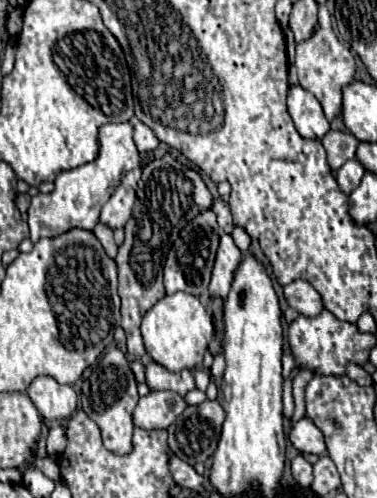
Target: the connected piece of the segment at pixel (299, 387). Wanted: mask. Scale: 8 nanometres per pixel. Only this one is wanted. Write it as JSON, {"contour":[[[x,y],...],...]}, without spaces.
{"contour":[[[305,369],[300,371],[299,374],[294,378],[292,387],[293,387],[293,398],[294,398],[294,413],[291,418],[291,424],[294,425],[305,415],[305,387],[307,383],[311,380],[314,373],[312,371]]]}

